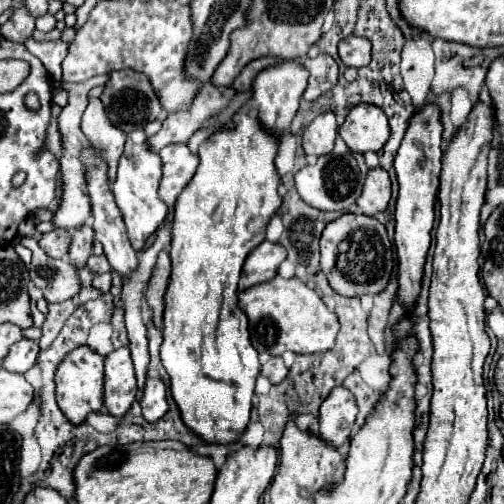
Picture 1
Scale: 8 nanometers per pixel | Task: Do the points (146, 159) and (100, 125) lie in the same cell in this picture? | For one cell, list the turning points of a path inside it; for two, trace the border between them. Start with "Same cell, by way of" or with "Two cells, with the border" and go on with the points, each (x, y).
Two cells, with the border (112, 187), (117, 176), (117, 167), (120, 158), (123, 156), (125, 150), (125, 145), (127, 142), (127, 133)

